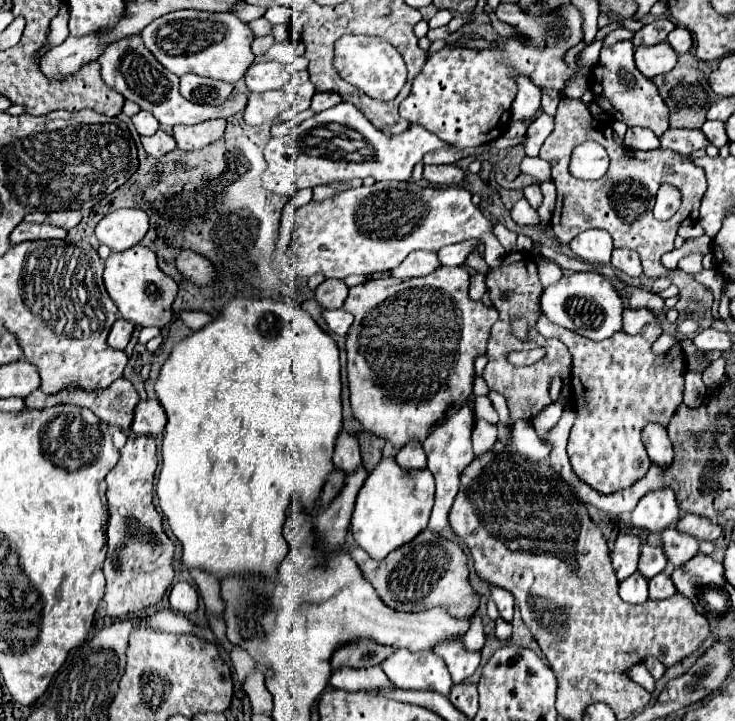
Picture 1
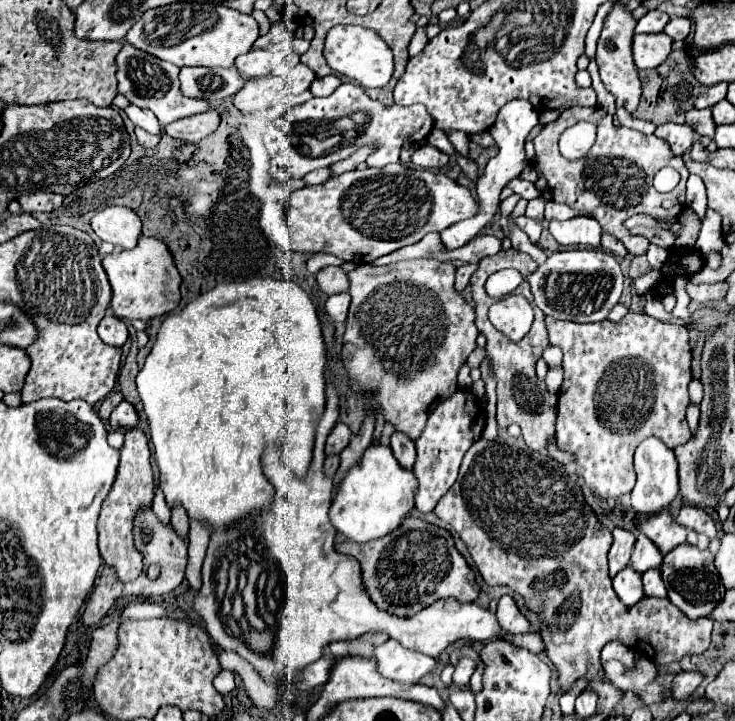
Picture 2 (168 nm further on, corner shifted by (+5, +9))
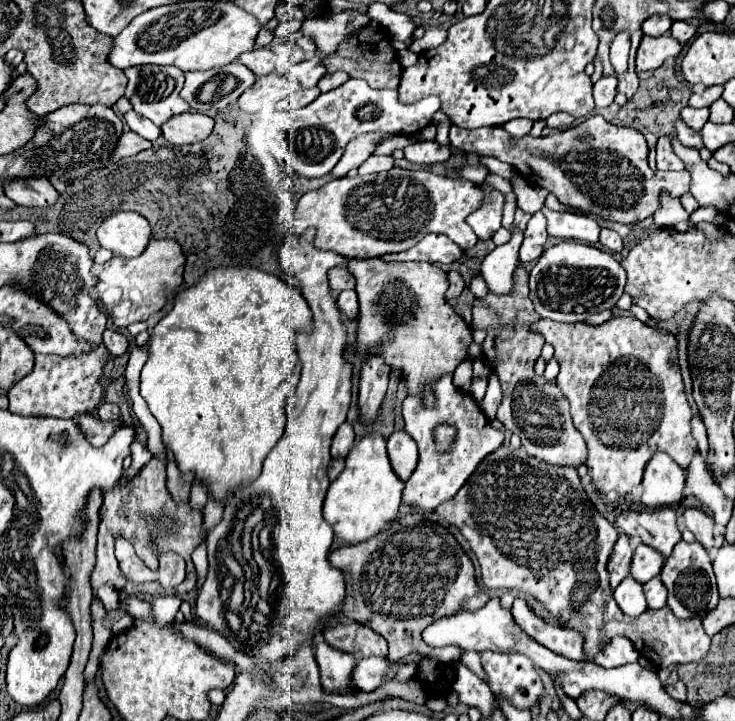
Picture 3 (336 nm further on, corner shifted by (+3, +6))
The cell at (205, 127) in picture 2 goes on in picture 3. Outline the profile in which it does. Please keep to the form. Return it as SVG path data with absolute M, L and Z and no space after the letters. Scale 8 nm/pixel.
M186 111L170 117L160 129L164 139L172 145L186 145L206 139L214 129L214 119L196 111Z

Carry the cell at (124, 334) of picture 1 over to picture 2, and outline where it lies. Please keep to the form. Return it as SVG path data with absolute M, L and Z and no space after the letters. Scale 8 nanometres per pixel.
M106 316L98 326L98 334L106 344L122 346L128 338L128 328L126 328L126 322L122 318Z

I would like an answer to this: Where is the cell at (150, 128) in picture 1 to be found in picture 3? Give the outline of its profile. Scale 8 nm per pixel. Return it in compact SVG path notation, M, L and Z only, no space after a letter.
M128 111L128 113L124 115L124 119L126 119L128 127L130 127L134 133L138 133L140 137L144 137L144 139L148 139L148 141L156 141L156 139L160 137L160 127L156 127L152 121L144 119L144 117L138 115L136 111Z

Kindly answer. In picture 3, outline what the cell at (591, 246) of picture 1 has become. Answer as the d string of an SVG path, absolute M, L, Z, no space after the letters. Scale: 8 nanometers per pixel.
M542 209L542 213L548 219L548 233L560 239L570 241L582 241L588 245L598 243L600 227L590 217L580 217L574 213L556 213L550 209Z

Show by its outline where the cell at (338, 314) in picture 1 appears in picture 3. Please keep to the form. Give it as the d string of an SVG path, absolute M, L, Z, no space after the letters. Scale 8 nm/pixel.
M340 291L338 295L338 307L348 319L358 317L358 297L354 291Z

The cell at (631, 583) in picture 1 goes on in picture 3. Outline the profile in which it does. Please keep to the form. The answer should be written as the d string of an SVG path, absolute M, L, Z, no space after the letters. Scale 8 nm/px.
M626 577L614 591L614 599L618 603L618 607L628 615L628 617L638 617L642 615L648 607L646 607L646 597L642 591L642 585L632 579Z

